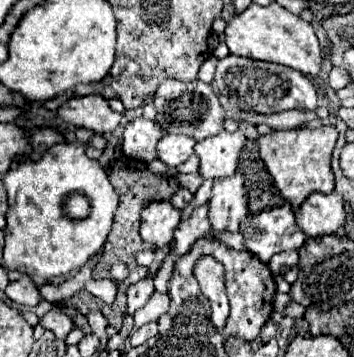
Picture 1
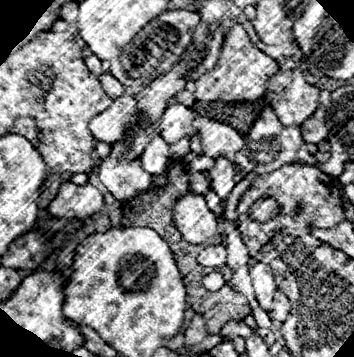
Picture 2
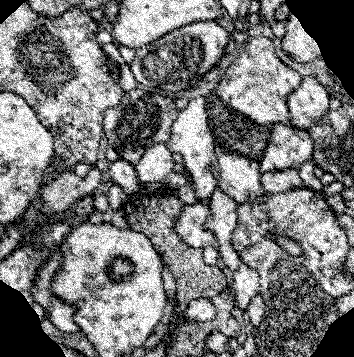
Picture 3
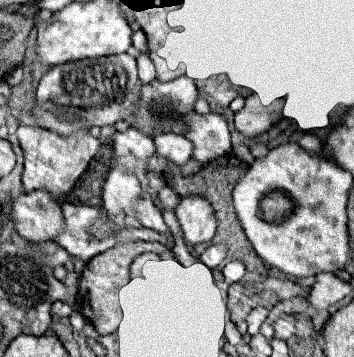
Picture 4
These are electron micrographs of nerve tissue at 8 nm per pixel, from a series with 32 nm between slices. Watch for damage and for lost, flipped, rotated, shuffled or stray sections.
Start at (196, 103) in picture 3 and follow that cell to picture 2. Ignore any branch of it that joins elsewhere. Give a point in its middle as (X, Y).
(178, 121)

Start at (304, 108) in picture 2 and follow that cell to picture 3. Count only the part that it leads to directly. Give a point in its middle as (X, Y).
(309, 103)

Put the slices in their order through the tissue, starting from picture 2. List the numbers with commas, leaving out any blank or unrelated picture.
2, 4, 1, 3

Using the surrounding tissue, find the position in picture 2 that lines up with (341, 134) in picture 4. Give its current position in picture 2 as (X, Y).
(39, 279)

